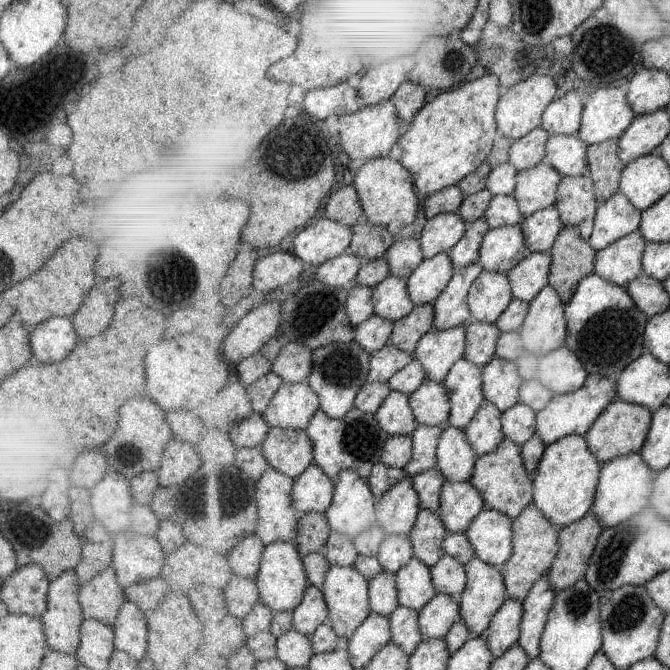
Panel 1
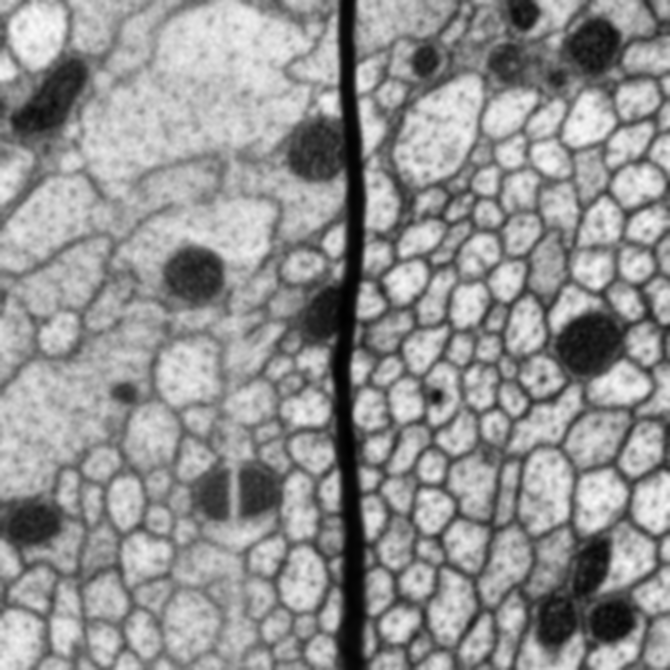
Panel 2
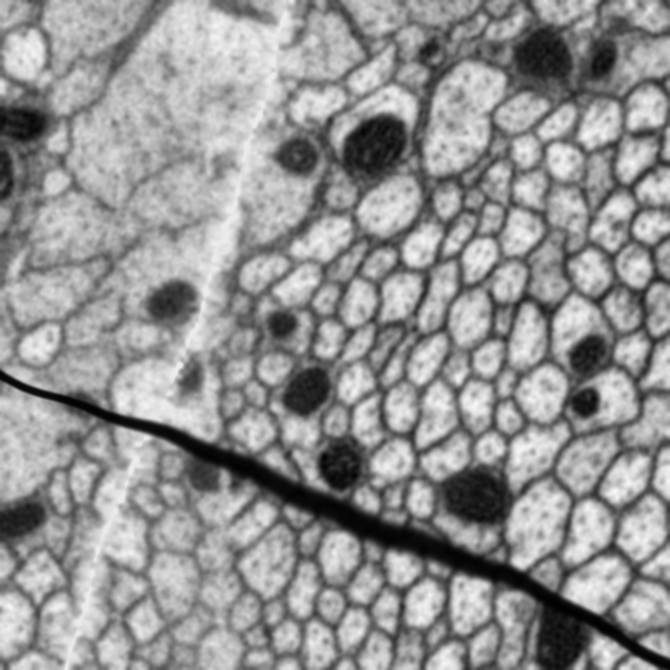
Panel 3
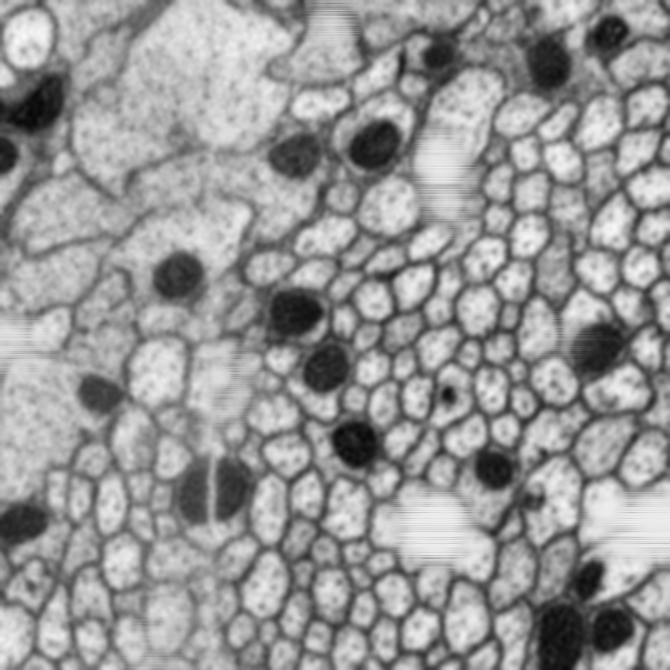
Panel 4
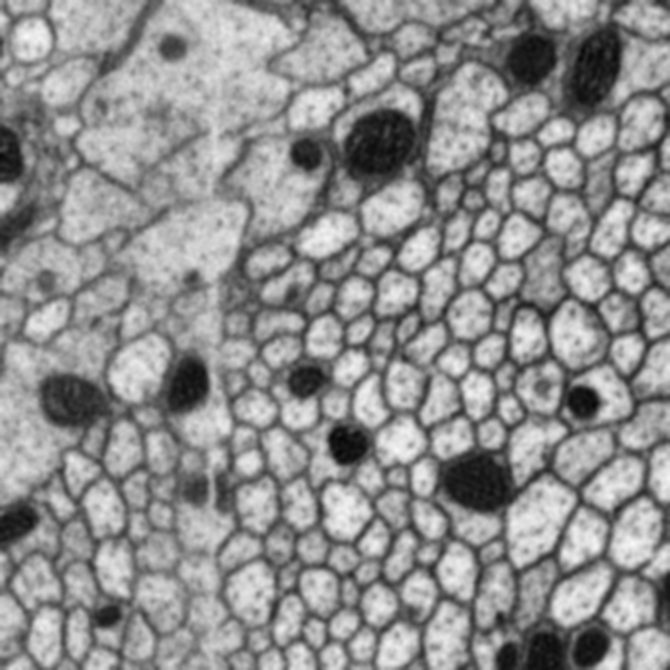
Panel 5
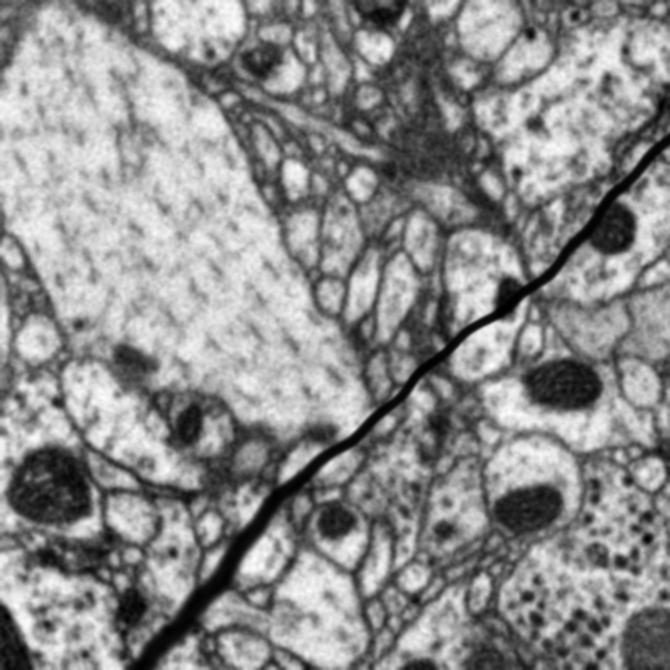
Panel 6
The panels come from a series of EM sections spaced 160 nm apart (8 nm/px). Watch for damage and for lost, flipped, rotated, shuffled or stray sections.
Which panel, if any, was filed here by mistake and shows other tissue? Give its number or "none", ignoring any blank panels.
6

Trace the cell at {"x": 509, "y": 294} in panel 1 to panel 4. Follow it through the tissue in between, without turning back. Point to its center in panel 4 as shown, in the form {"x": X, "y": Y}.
{"x": 479, "y": 312}

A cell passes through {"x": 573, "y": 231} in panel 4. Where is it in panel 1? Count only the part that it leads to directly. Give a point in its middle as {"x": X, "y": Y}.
{"x": 576, "y": 201}

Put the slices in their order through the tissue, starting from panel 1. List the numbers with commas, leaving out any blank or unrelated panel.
1, 2, 4, 3, 5

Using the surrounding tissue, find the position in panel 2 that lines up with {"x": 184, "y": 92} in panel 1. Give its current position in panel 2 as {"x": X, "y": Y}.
{"x": 198, "y": 91}

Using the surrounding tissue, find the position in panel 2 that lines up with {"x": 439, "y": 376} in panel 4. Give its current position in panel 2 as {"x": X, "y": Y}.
{"x": 425, "y": 377}

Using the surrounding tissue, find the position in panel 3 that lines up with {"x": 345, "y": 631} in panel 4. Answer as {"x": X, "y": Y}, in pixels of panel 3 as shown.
{"x": 358, "y": 600}

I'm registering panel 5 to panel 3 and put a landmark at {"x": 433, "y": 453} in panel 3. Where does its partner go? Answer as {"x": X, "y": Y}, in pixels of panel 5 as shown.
{"x": 444, "y": 432}

